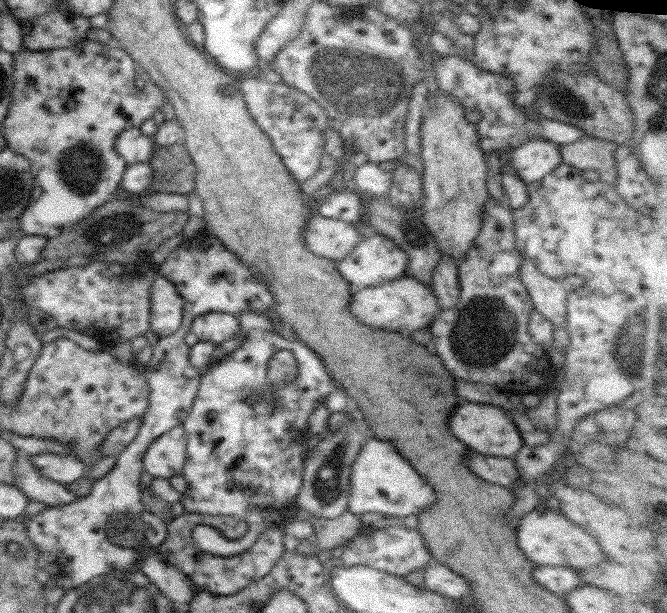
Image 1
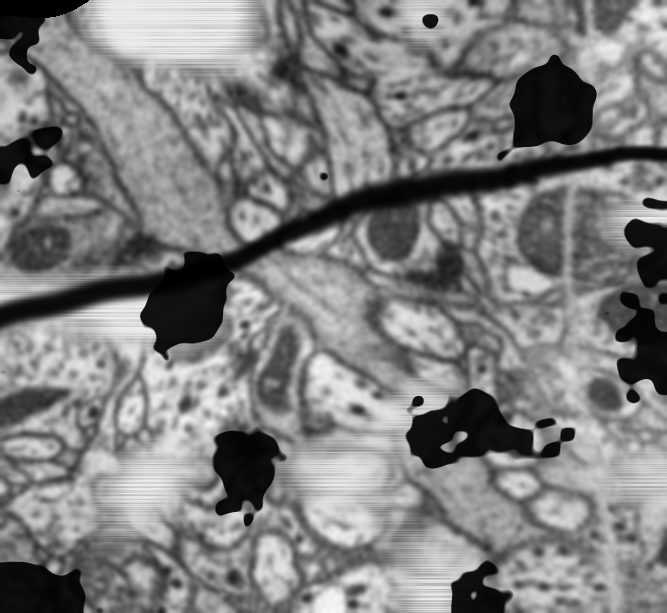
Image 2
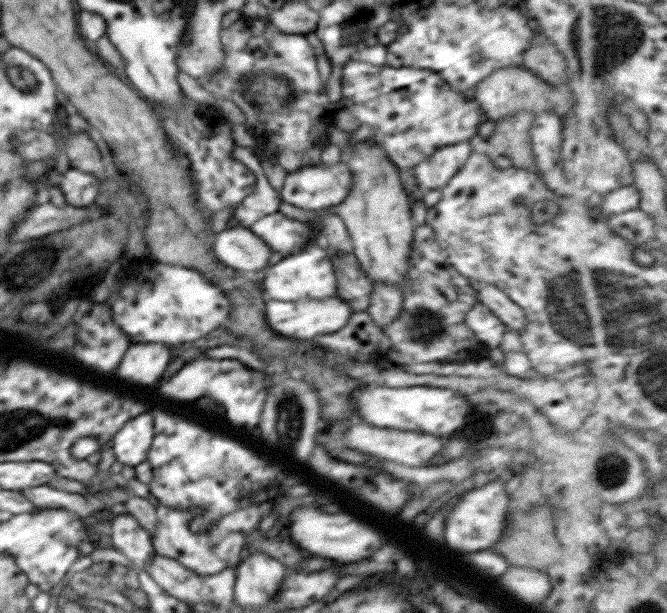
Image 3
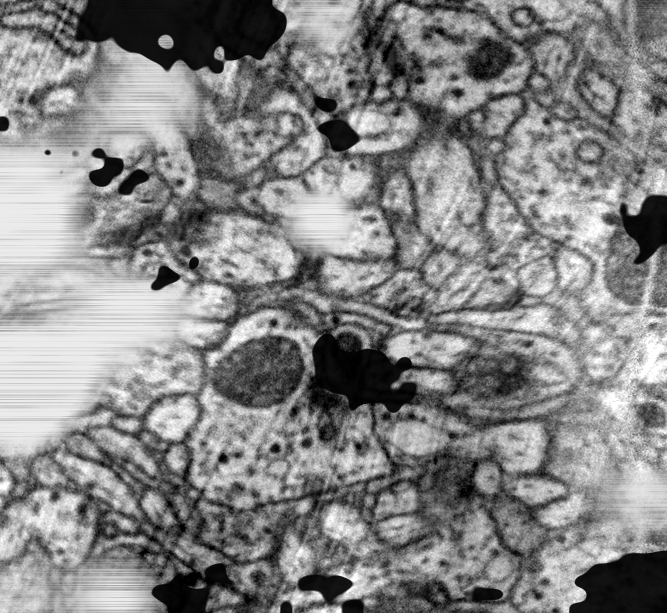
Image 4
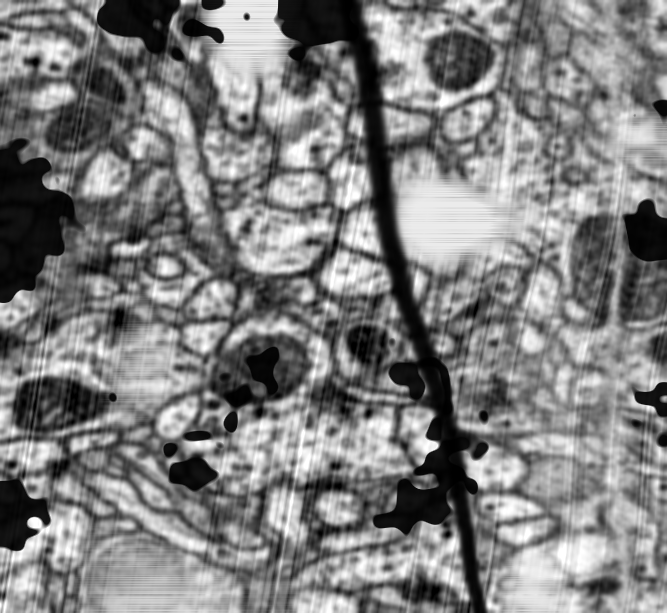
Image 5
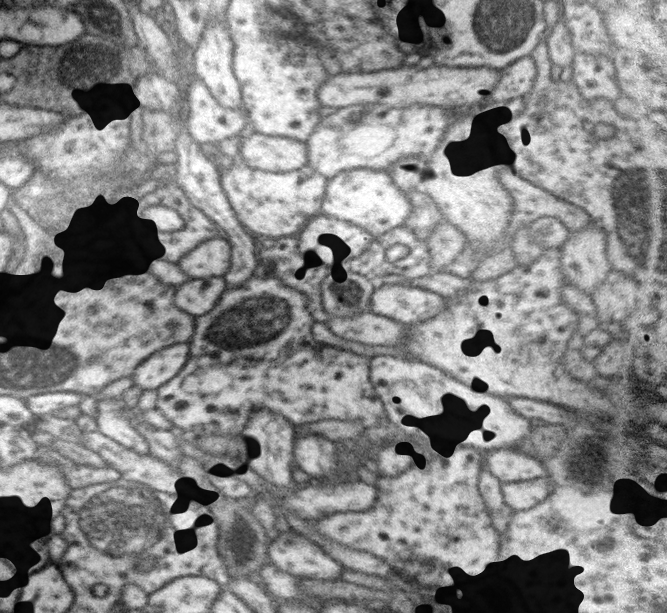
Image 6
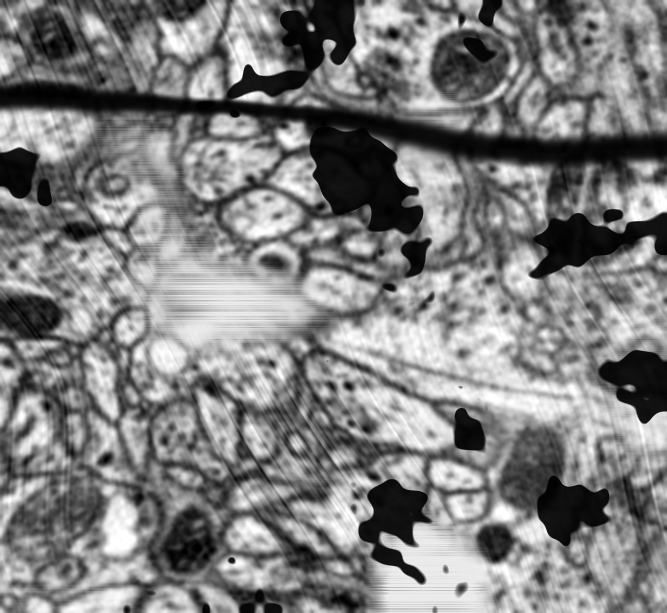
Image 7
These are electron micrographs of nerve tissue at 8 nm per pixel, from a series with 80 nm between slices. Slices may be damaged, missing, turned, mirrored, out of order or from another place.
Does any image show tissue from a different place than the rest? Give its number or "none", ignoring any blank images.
none

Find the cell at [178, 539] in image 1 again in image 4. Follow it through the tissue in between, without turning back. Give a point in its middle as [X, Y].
[249, 537]

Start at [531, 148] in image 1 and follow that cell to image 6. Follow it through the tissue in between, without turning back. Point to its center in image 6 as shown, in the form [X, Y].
[516, 80]

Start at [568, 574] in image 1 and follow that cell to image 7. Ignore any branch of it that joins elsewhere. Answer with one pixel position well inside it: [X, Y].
[453, 475]

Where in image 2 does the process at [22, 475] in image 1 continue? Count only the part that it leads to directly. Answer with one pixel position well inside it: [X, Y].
[39, 471]

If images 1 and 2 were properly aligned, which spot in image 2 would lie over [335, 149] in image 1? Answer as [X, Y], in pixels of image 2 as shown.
[225, 101]

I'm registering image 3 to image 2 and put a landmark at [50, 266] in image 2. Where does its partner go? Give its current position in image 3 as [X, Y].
[40, 286]

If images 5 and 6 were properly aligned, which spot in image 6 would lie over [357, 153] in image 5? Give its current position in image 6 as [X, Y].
[337, 122]

